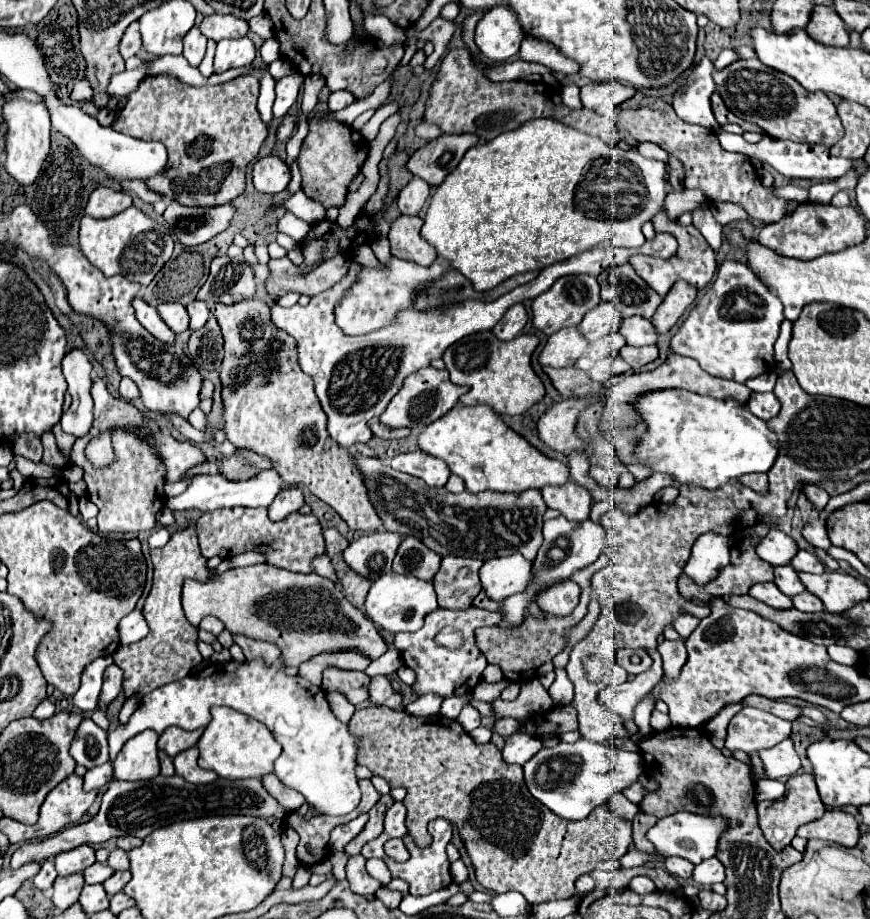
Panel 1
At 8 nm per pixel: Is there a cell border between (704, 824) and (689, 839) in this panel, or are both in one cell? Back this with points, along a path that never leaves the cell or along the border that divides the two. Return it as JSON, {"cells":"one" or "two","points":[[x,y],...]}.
{"cells":"one","points":[[695,833]]}

